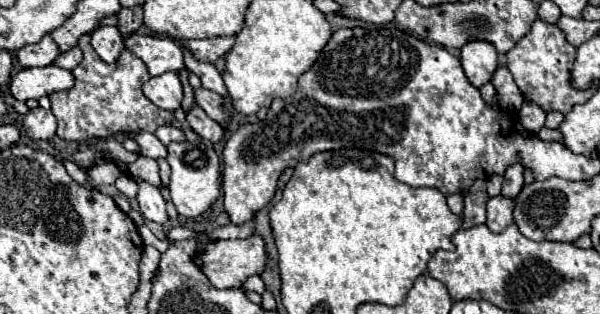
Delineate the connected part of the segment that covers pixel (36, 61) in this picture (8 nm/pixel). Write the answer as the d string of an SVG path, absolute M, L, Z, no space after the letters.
M45 35L35 45L25 45L17 51L17 59L23 67L47 67L55 63L55 59L61 55L59 45L53 41L51 35Z

